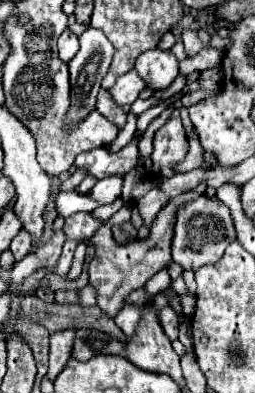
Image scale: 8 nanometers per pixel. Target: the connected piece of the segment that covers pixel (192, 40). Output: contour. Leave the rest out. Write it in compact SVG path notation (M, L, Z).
M184 29L184 31L182 31L182 41L184 41L184 47L186 47L188 57L196 55L196 53L202 49L202 41L198 39L198 33L196 33L196 31Z

